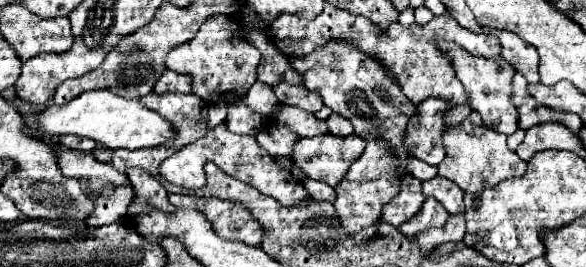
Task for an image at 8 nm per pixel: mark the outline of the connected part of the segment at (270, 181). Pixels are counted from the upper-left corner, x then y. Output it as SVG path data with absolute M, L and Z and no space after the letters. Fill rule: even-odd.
M220 123L212 131L208 131L202 139L198 139L194 145L182 147L176 155L168 157L162 163L162 175L176 185L188 187L188 189L198 189L206 183L206 175L202 171L204 163L212 161L216 163L224 173L256 187L262 195L268 195L284 207L294 207L294 205L304 205L312 201L312 195L304 189L302 181L298 181L290 171L284 171L276 159L272 159L258 143L254 135L236 135L226 129L226 123Z

